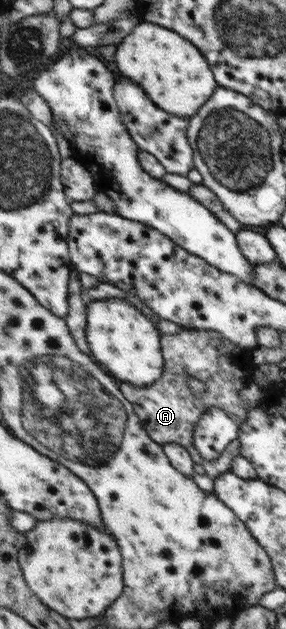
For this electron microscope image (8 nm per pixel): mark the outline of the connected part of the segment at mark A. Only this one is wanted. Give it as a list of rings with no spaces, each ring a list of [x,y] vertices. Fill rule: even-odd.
[[[180,327],[175,334],[163,334],[164,380],[160,384],[152,384],[148,387],[131,386],[129,383],[120,383],[120,392],[132,405],[135,415],[139,417],[140,426],[146,434],[158,445],[174,443],[179,444],[188,451],[191,459],[196,464],[203,465],[206,473],[211,477],[217,477],[230,471],[232,459],[239,455],[239,443],[228,443],[226,450],[218,455],[212,462],[206,462],[198,454],[193,444],[193,431],[196,422],[210,407],[222,409],[236,424],[241,425],[247,415],[247,409],[243,406],[243,400],[239,397],[240,390],[248,384],[250,372],[257,368],[250,358],[252,349],[238,350],[235,344],[224,338],[222,333],[215,330],[196,330]],[[188,376],[204,383],[205,390],[200,396],[194,396],[184,384]]]

